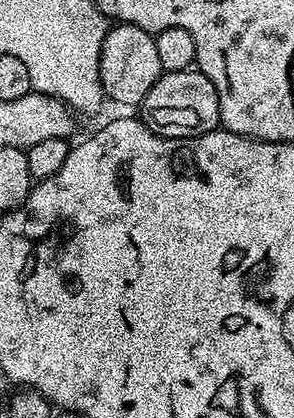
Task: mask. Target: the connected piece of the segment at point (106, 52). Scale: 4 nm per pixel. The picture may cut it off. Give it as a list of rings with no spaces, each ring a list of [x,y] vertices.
[[[118,22],[109,29],[104,37],[103,51],[100,52],[100,81],[108,100],[113,99],[121,105],[140,106],[162,72],[152,34],[129,22]]]

